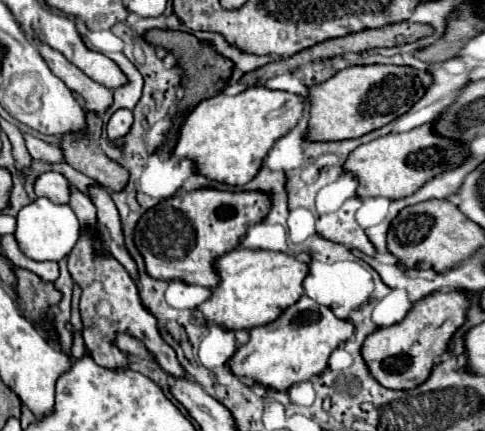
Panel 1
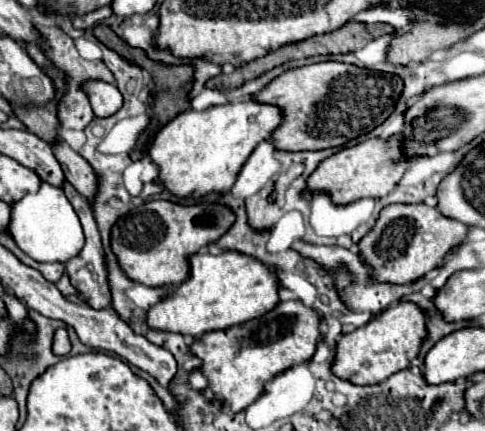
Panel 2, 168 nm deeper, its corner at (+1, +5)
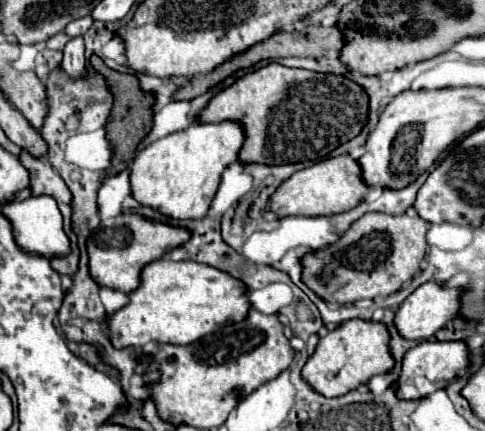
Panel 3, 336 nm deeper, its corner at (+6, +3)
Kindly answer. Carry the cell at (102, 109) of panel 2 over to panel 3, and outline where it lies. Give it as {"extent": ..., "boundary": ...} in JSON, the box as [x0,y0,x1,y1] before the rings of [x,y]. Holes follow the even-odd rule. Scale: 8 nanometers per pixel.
{"extent":[61,37,87,79],"boundary":[[[73,37],[65,49],[63,49],[63,63],[61,69],[73,79],[83,79],[87,77],[87,67],[85,67],[85,45],[83,45],[83,37]]]}

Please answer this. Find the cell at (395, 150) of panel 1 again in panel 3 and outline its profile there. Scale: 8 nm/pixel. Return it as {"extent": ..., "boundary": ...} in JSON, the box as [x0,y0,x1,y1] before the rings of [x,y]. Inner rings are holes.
{"extent":[269,153,371,217],"boundary":[[[349,153],[319,161],[307,169],[293,173],[287,181],[279,185],[275,195],[271,197],[269,209],[275,211],[279,217],[289,215],[335,215],[357,207],[365,195],[371,191],[365,181],[361,181],[361,165]]]}

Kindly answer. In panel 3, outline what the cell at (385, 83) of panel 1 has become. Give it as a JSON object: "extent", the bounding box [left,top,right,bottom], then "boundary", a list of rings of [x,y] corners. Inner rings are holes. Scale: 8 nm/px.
{"extent":[199,63,369,165],"boundary":[[[269,63],[217,93],[199,113],[199,119],[205,123],[225,119],[239,121],[245,127],[245,143],[239,153],[243,163],[283,165],[317,161],[363,131],[369,121],[369,95],[359,83],[345,75],[289,69],[279,63]]]}

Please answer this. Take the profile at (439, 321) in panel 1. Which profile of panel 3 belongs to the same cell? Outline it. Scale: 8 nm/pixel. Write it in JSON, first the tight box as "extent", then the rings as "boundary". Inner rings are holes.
{"extent":[303,321,395,397],"boundary":[[[345,321],[335,331],[329,331],[325,337],[319,339],[315,353],[303,367],[303,377],[315,391],[325,397],[345,395],[365,385],[371,377],[387,373],[395,367],[395,359],[389,349],[389,337],[389,329],[383,321]]]}

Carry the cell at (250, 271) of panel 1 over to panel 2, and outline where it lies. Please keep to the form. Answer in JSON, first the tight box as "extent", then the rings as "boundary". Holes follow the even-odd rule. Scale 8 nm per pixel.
{"extent":[146,251,278,337],"boundary":[[[224,251],[218,255],[192,255],[188,261],[188,279],[174,285],[174,289],[158,303],[148,307],[146,323],[158,331],[198,337],[206,331],[220,331],[238,323],[246,323],[278,305],[276,273],[262,263],[254,263],[248,255]]]}

